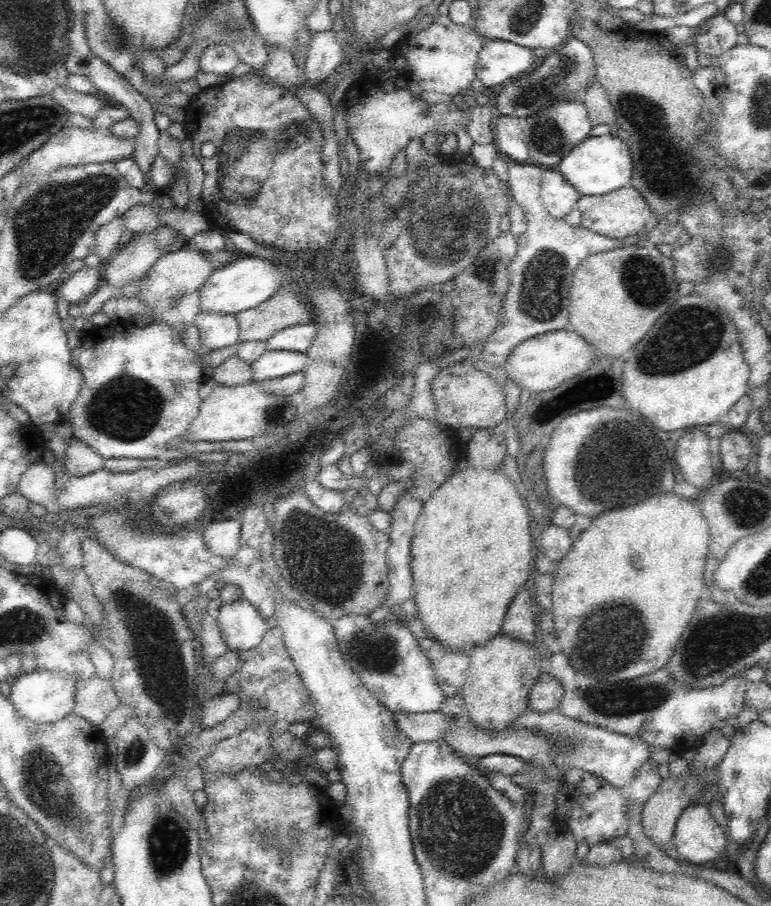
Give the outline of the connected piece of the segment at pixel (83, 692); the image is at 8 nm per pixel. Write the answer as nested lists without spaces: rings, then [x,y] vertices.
[[[96,675],[91,679],[78,679],[75,687],[73,711],[93,725],[102,724],[108,714],[120,704],[112,682]]]

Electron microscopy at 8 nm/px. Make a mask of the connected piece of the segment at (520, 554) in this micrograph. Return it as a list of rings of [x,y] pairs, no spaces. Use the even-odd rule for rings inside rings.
[[[468,464],[456,470],[438,490],[423,502],[422,512],[413,528],[411,573],[417,616],[440,644],[448,650],[468,650],[484,646],[500,633],[510,602],[524,587],[528,571],[534,564],[530,528],[533,520],[526,507],[523,490],[516,490],[504,470],[474,468]]]

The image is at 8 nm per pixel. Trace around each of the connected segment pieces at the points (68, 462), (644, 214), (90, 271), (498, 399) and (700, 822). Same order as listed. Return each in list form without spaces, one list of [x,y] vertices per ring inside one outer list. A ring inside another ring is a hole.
[[[72,437],[65,451],[63,468],[72,476],[84,476],[96,472],[104,464],[105,459],[84,442]]]
[[[632,186],[613,190],[602,196],[581,196],[576,208],[581,212],[581,225],[598,234],[606,234],[610,238],[626,238],[632,234],[639,234],[650,216],[650,208],[640,196],[638,190]]]
[[[84,265],[72,273],[66,282],[62,282],[56,293],[69,304],[82,303],[96,292],[101,270],[102,267],[90,268],[90,266]]]
[[[468,355],[462,361],[440,368],[433,380],[432,393],[436,402],[436,417],[440,424],[451,429],[488,429],[501,425],[507,415],[506,392],[502,384],[492,380],[492,374],[476,370],[474,357]]]
[[[707,802],[688,805],[676,824],[672,844],[681,862],[714,862],[726,846],[724,829],[708,811]]]

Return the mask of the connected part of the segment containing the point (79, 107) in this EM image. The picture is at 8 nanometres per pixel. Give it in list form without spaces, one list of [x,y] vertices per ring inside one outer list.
[[[60,86],[51,94],[54,100],[70,113],[78,113],[93,119],[101,108],[109,105],[108,97],[103,94],[80,94],[68,86]]]

